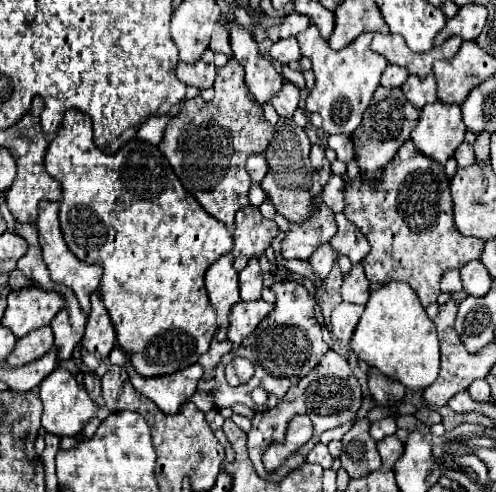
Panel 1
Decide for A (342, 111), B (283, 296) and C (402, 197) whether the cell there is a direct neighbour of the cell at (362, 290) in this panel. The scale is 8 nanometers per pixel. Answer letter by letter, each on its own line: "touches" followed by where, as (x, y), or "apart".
A: apart
B: apart
C: touches (365, 273)

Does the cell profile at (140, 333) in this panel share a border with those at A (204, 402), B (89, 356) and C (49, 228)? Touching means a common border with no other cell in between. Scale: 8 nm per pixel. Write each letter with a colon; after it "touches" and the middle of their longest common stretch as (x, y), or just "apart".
A: apart
B: touches (109, 316)
C: touches (71, 251)

